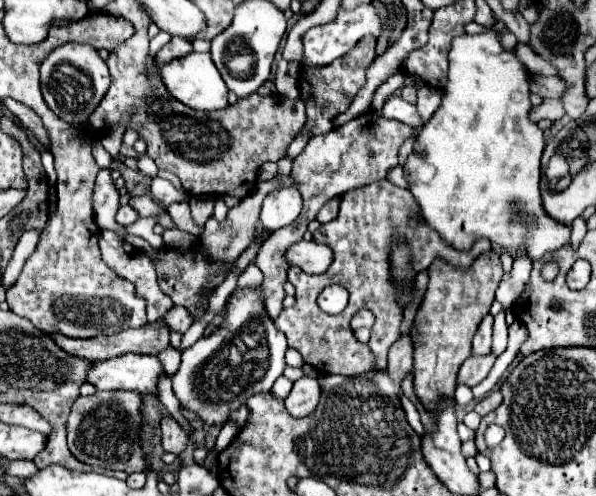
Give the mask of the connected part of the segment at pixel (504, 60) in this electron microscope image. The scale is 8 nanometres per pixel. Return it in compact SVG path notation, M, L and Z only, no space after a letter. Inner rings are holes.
M488 28L480 34L462 34L458 38L452 40L452 48L448 54L448 82L446 88L442 90L442 104L440 108L434 112L434 116L426 122L426 126L420 130L416 142L414 142L414 150L408 156L408 162L404 164L404 172L406 172L406 180L410 182L410 192L414 194L414 198L418 200L420 208L422 208L422 216L424 220L448 242L452 244L456 250L470 250L470 246L474 244L474 240L486 236L492 244L500 246L500 248L514 248L514 250L526 250L530 254L532 260L542 258L546 252L552 252L556 248L562 248L564 244L570 242L570 228L564 224L558 224L556 220L548 218L546 212L542 212L542 204L540 204L540 156L542 150L546 146L544 142L544 132L528 118L530 110L532 110L532 102L530 102L530 76L526 66L518 60L514 50L502 48L502 42L498 40L500 32L496 32L494 28Z

